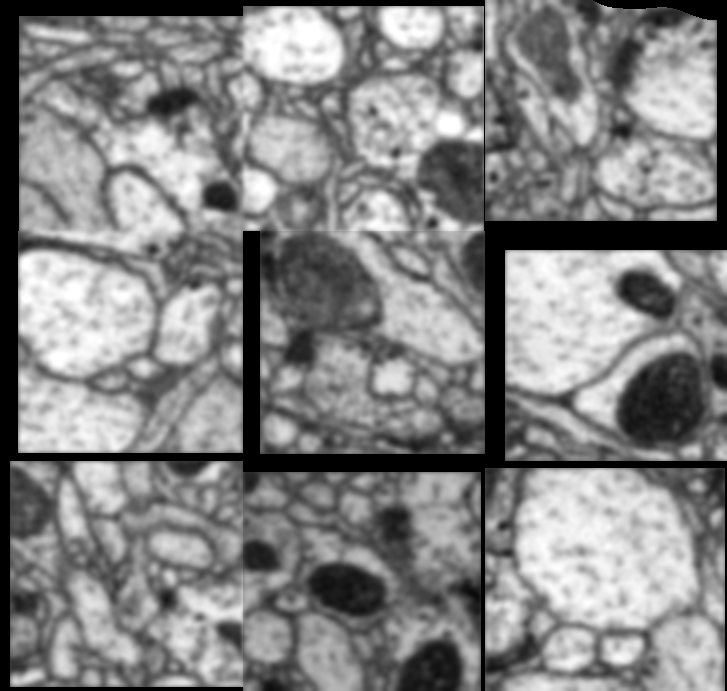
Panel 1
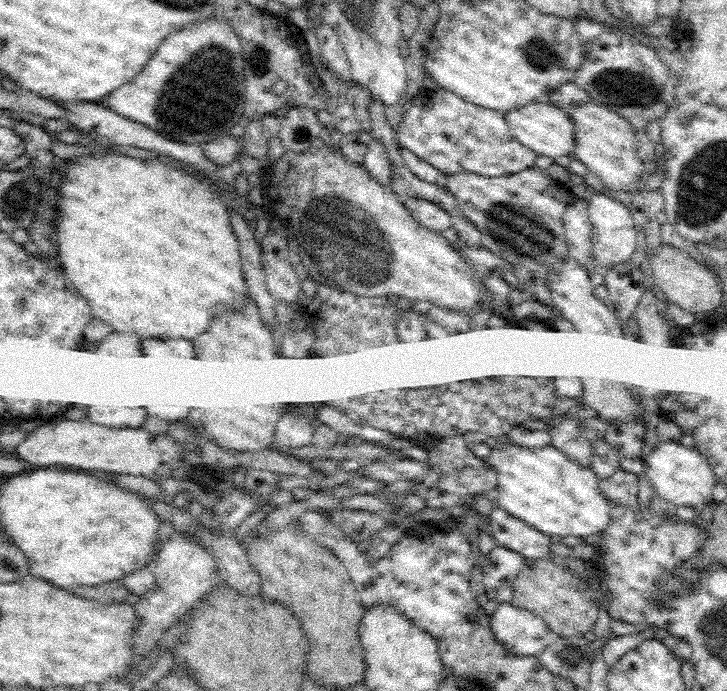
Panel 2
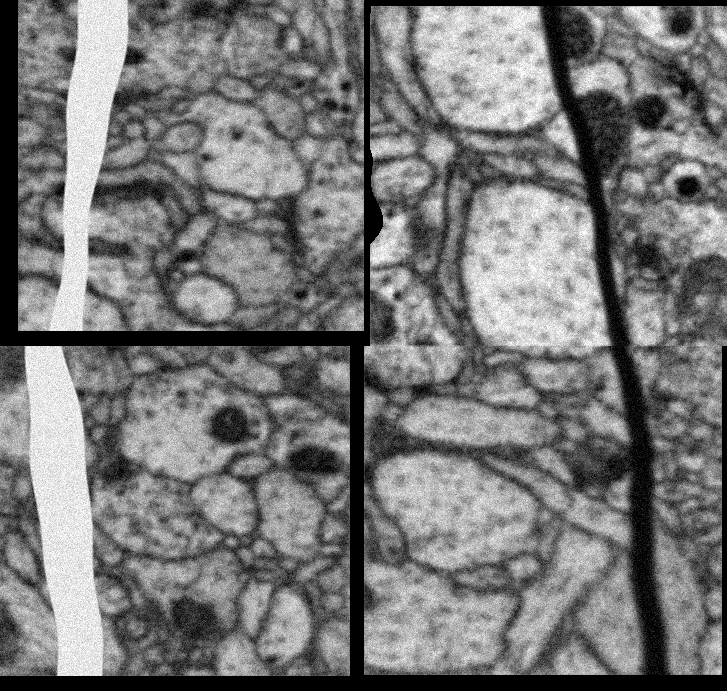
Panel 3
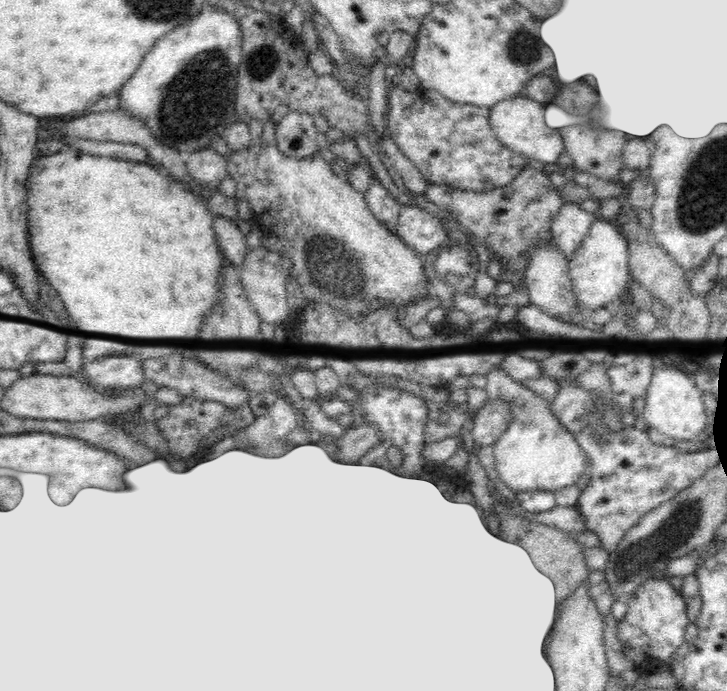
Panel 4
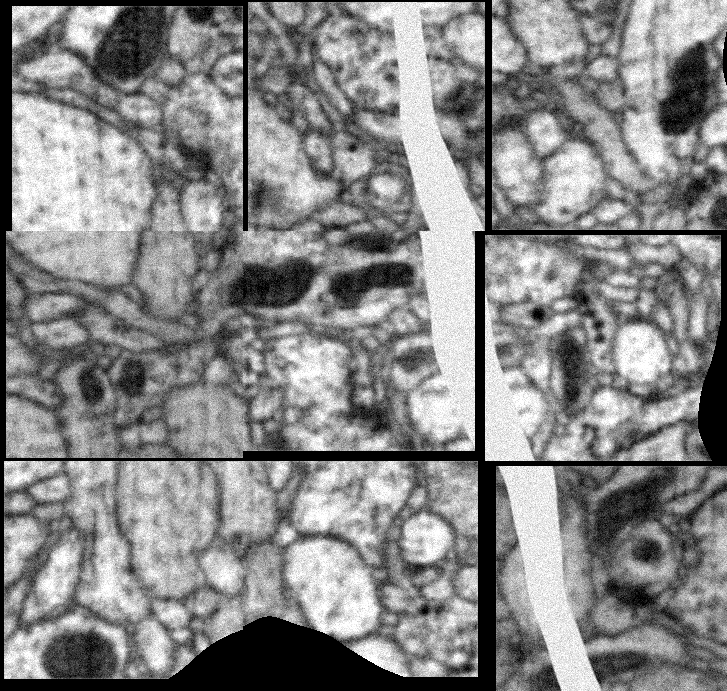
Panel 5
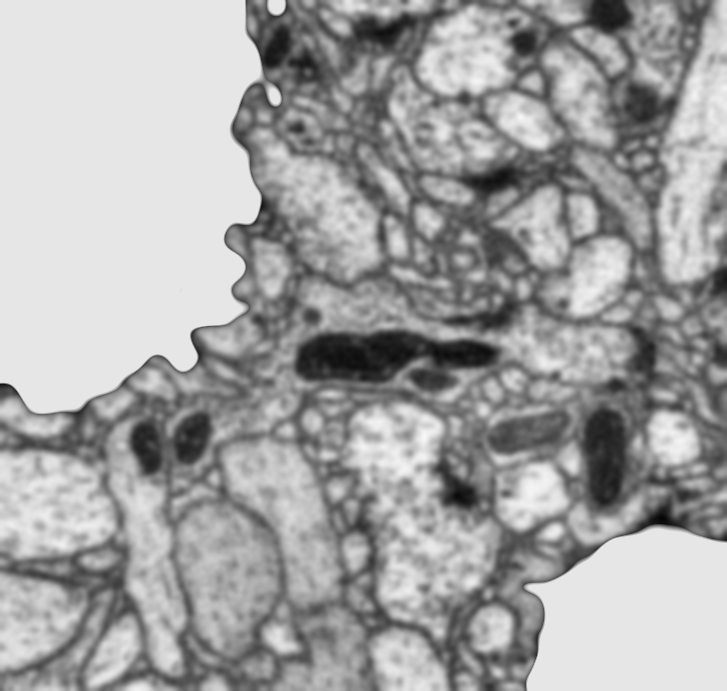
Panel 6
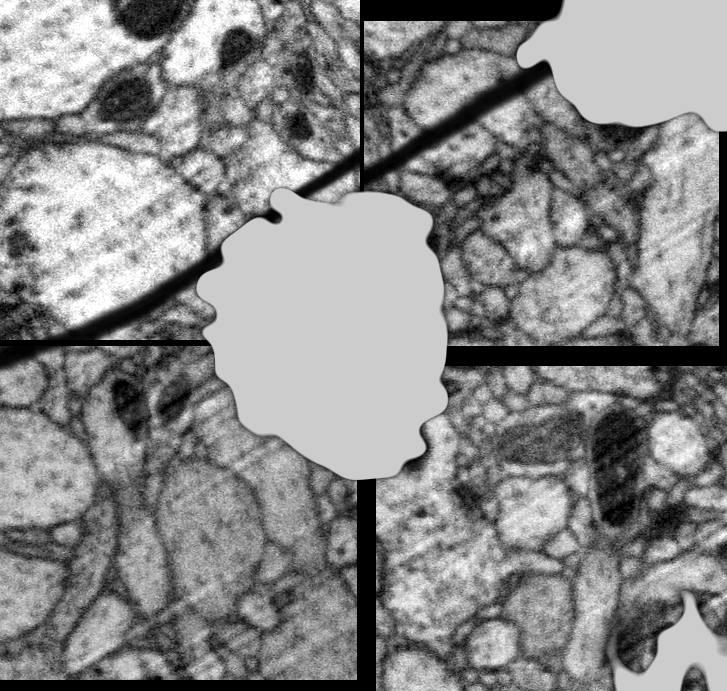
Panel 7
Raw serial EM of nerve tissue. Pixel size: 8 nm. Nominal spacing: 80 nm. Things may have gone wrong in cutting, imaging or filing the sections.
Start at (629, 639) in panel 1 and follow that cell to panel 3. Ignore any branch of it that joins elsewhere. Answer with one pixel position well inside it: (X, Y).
(550, 377)

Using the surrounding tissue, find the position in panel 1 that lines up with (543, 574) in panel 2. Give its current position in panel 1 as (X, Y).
(271, 128)

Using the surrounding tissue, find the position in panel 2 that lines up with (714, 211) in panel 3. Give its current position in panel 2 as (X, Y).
(329, 155)

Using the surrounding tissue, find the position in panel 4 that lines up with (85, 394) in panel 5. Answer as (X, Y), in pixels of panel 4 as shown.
(138, 434)

